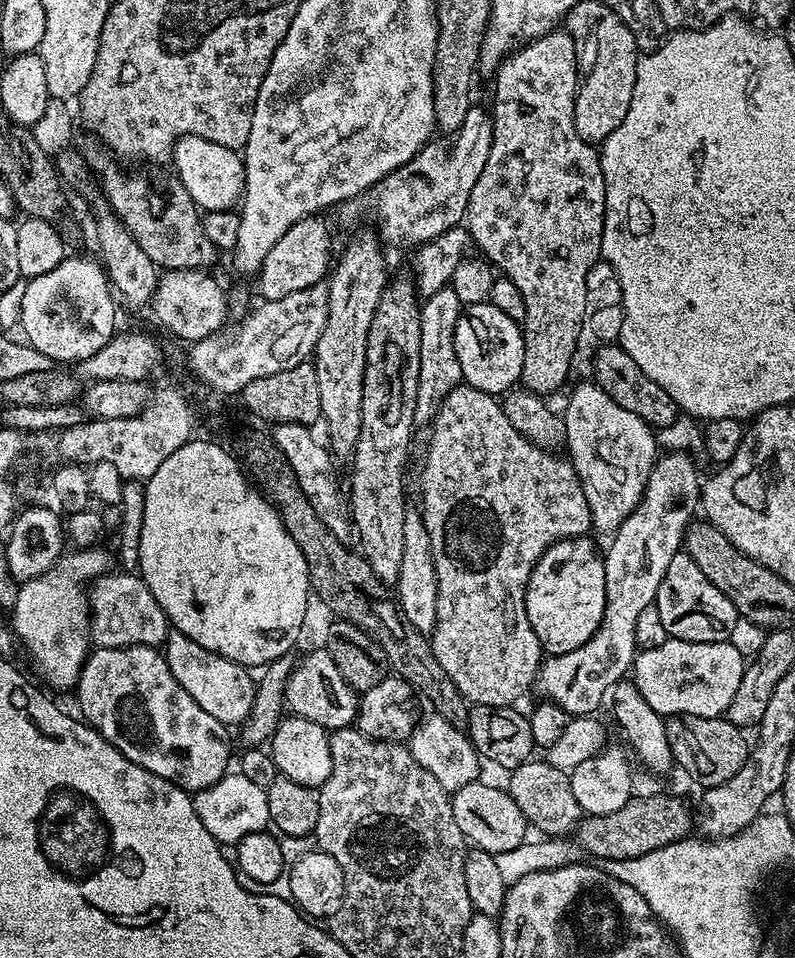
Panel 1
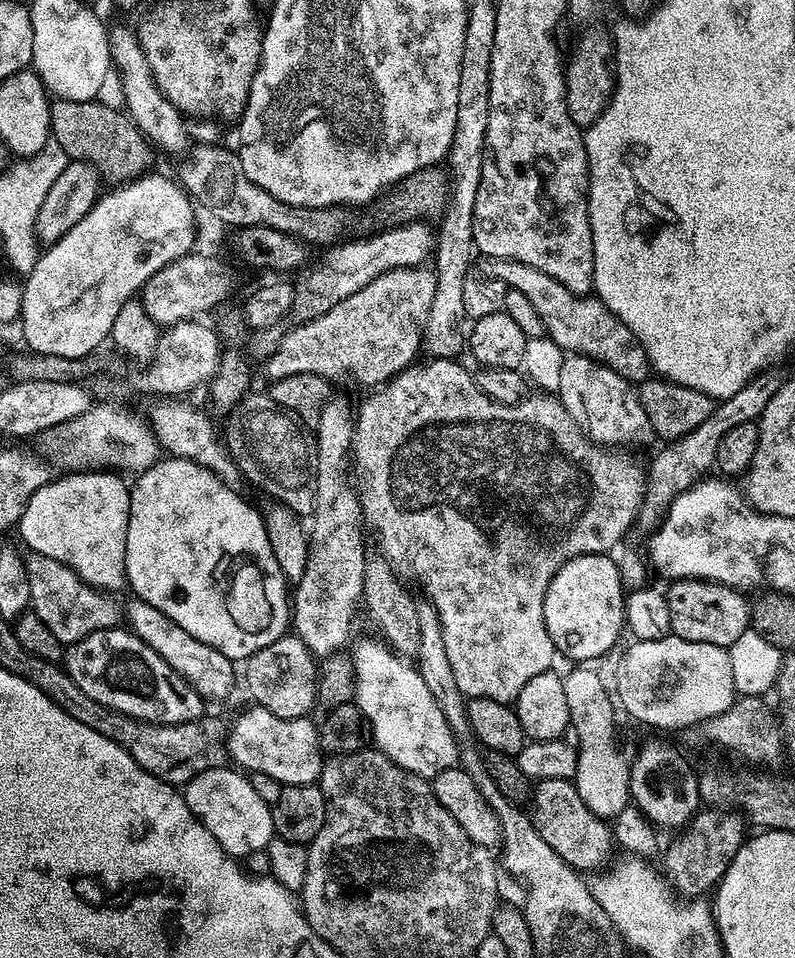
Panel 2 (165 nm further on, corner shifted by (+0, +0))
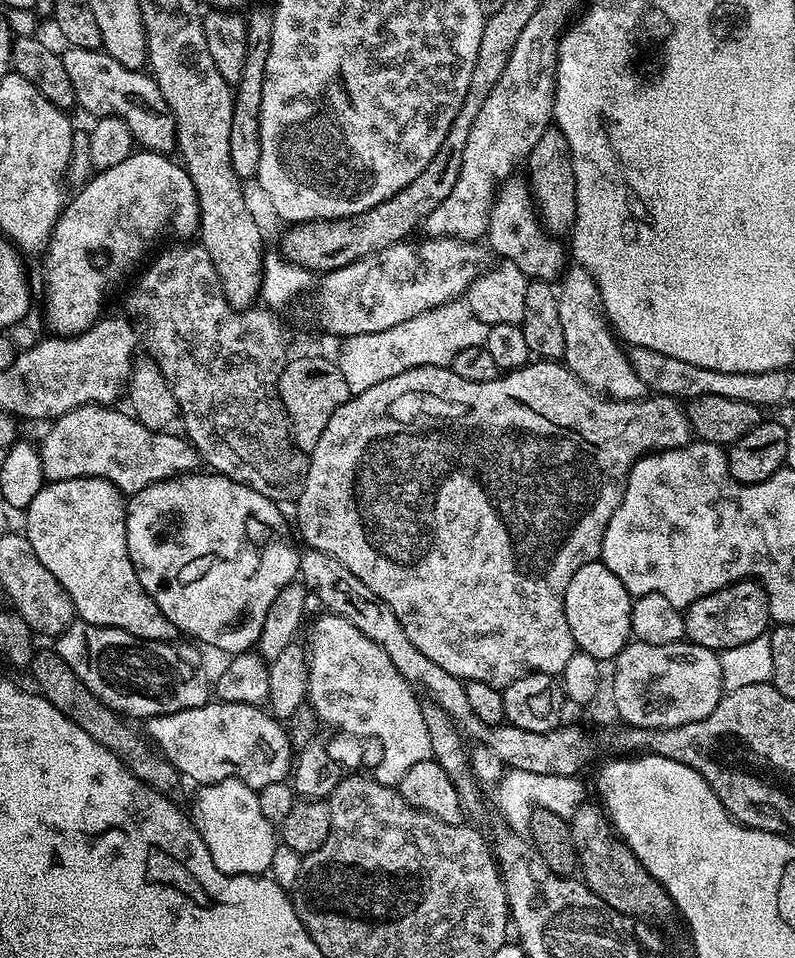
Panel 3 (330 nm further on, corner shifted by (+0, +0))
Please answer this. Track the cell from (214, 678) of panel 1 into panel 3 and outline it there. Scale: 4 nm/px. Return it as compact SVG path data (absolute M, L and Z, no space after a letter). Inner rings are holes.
M83 476L45 483L23 516L23 531L38 562L58 578L79 619L103 628L126 630L139 640L177 639L176 627L138 582L126 542L126 496L110 481Z

